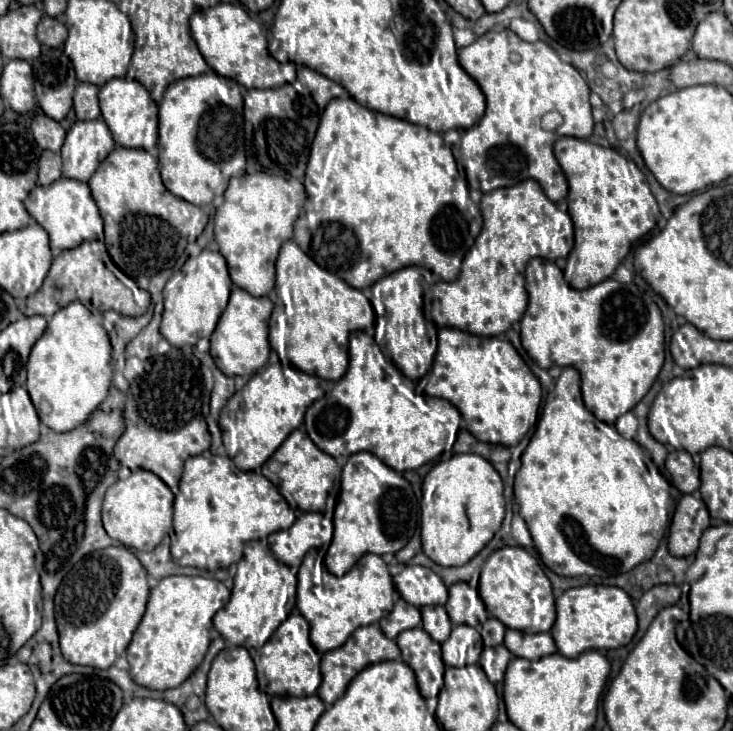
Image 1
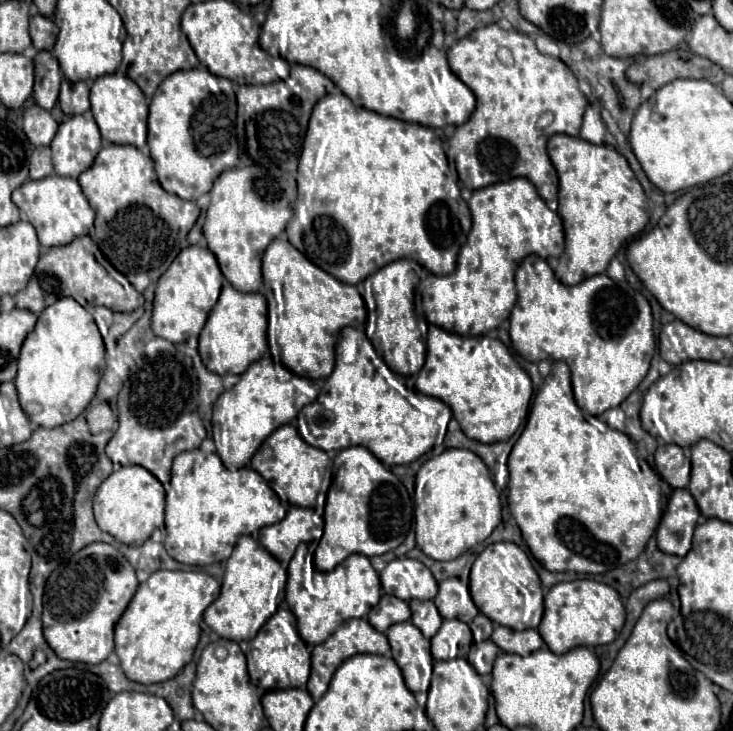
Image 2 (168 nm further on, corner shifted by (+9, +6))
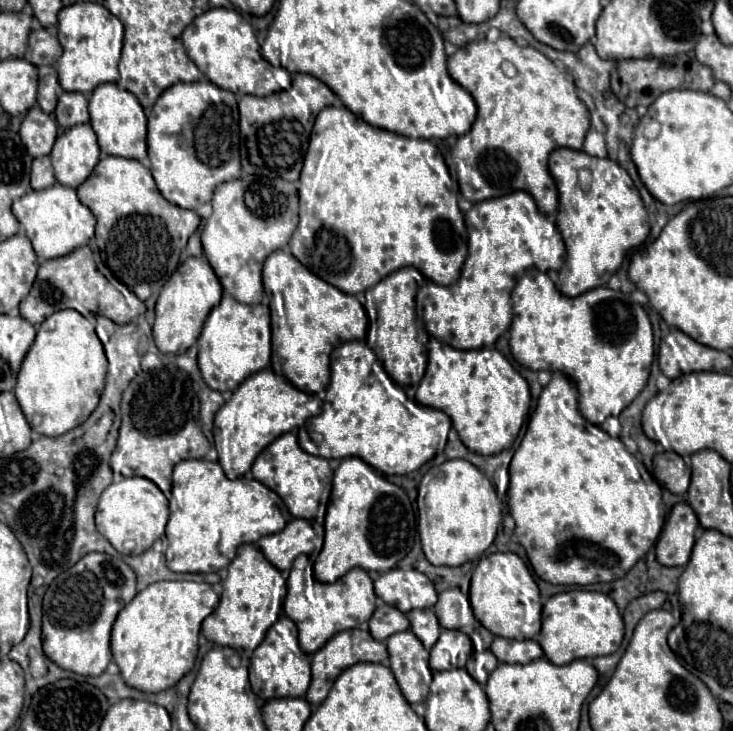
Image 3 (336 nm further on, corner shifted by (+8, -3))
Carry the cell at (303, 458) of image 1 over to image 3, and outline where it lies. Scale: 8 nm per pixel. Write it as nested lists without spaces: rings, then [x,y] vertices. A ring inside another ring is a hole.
[[[294,433],[280,435],[274,443],[270,443],[270,447],[266,447],[266,451],[262,451],[262,455],[258,455],[258,459],[252,465],[254,479],[276,491],[282,497],[290,515],[300,519],[316,517],[322,487],[324,487],[322,483],[326,477],[330,477],[330,471],[332,469],[324,457],[314,457],[304,449],[300,449]]]

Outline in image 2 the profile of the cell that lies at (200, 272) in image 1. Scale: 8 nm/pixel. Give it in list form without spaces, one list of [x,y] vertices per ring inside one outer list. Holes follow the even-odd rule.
[[[189,246],[181,250],[179,256],[167,268],[167,272],[159,278],[155,288],[155,304],[153,304],[153,320],[151,320],[151,328],[155,336],[169,340],[173,344],[185,342],[191,336],[199,336],[211,308],[219,298],[221,284],[223,284],[223,274],[209,248]]]

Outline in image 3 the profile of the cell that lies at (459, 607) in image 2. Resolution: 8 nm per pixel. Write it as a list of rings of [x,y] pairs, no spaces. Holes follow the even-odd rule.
[[[446,589],[438,595],[438,603],[434,605],[434,613],[444,629],[456,629],[466,635],[474,631],[476,617],[472,613],[468,597],[460,589]]]

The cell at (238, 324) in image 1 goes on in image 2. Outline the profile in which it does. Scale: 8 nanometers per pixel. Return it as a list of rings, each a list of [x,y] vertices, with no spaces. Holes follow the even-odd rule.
[[[223,282],[221,296],[199,336],[199,354],[209,372],[243,374],[267,350],[267,300],[263,294],[245,294]]]

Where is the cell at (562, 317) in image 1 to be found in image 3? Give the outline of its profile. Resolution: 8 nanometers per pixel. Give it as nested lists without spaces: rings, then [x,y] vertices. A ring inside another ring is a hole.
[[[542,271],[536,275],[522,275],[512,291],[514,319],[510,327],[510,351],[514,359],[532,371],[562,371],[572,377],[578,389],[580,413],[594,425],[604,423],[610,415],[620,415],[620,411],[638,397],[648,381],[654,359],[654,337],[646,311],[642,305],[620,299],[618,295],[624,293],[608,287],[596,287],[578,297],[566,297]]]

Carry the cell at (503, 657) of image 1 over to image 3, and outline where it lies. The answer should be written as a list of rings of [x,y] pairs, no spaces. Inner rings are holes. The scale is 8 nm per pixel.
[[[482,651],[482,653],[474,653],[468,659],[466,671],[470,671],[470,675],[474,675],[474,679],[478,679],[478,683],[482,683],[482,687],[484,687],[488,681],[488,675],[496,669],[496,665],[498,665],[498,659],[494,657],[494,653]]]

